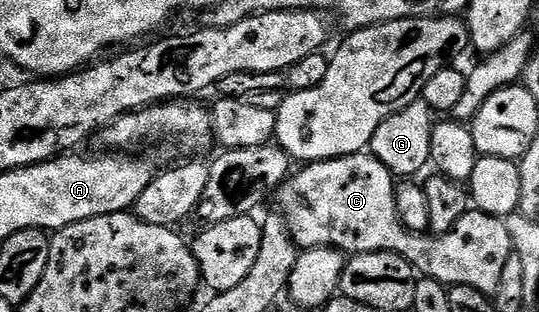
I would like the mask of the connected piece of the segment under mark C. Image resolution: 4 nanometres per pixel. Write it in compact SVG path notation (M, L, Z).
M361 153L356 155L341 156L339 159L324 160L322 162L308 163L301 168L303 171L293 176L289 181L282 184L276 192L276 203L280 208L281 214L286 220L286 224L290 226L290 230L294 236L294 242L298 244L299 248L309 249L312 247L335 247L338 251L345 253L347 256L353 257L355 255L367 255L368 253L376 253L377 251L391 251L397 255L402 255L411 265L414 266L415 272L419 276L435 279L441 283L446 284L447 288L455 287L456 285L468 285L472 289L480 289L480 293L494 296L498 291L500 285L500 277L504 277L504 265L508 265L508 257L514 254L514 246L512 245L512 237L508 233L505 222L497 215L489 215L477 209L471 209L466 212L464 217L460 217L460 221L456 221L456 225L448 233L443 235L435 235L433 233L423 233L421 231L410 231L400 221L398 210L396 209L396 197L394 196L396 190L396 177L392 174L386 166L384 166L375 155L369 153Z

